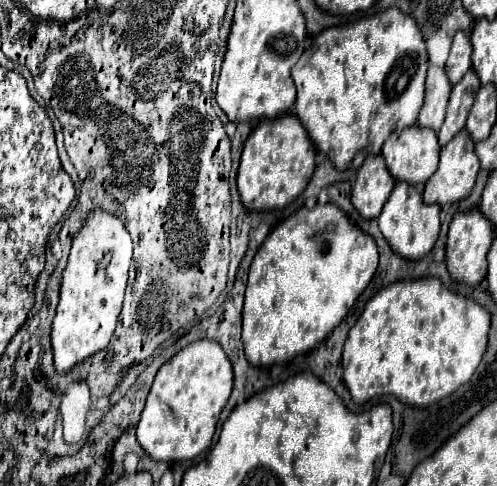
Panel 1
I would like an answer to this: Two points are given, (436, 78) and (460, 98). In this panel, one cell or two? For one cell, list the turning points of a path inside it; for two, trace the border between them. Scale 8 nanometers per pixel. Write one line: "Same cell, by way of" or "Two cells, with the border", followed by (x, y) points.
Two cells, with the border (437, 133), (442, 128), (442, 125), (445, 121), (447, 104), (449, 103), (452, 86)

